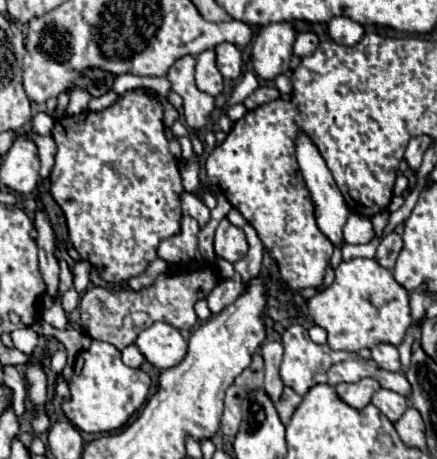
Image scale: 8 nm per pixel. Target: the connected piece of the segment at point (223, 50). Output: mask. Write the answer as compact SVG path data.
M223 42L215 48L217 56L219 56L219 72L223 74L223 78L229 78L229 80L237 80L241 76L241 66L243 66L243 58L241 58L241 52L237 50L235 44L229 44L229 42Z

